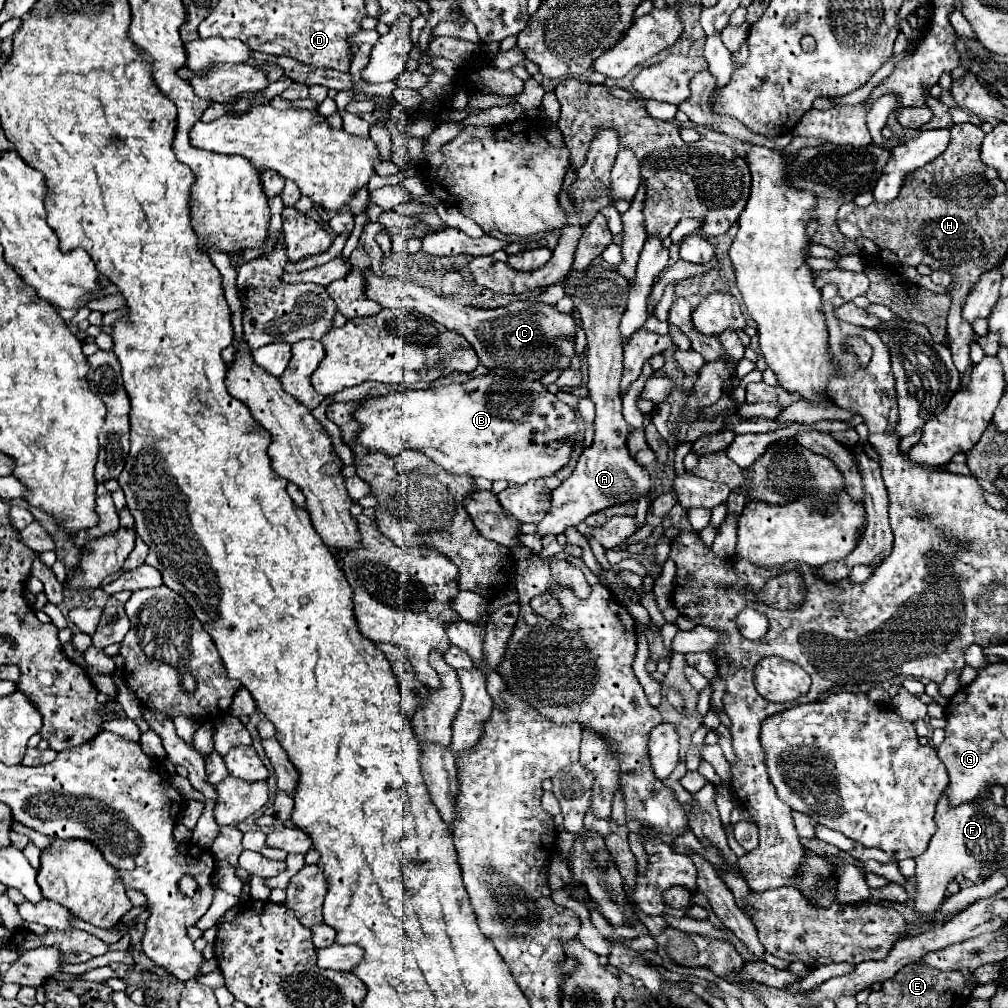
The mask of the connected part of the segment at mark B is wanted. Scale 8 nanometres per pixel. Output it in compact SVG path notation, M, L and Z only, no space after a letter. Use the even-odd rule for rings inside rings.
M494 373L490 375L482 375L482 377L474 377L466 383L450 383L450 385L442 385L442 387L434 387L434 389L418 389L418 391L412 391L412 389L404 389L404 391L394 391L386 397L372 397L372 399L366 399L366 401L360 401L360 407L354 415L354 419L362 425L362 431L358 433L358 445L366 447L366 449L374 449L374 451L382 451L390 457L394 455L400 455L404 453L406 449L416 449L416 451L422 451L424 455L428 455L432 461L436 461L438 465L442 465L448 473L454 473L454 475L470 475L470 477L486 477L490 481L496 481L496 479L506 479L508 483L528 483L530 479L542 479L542 477L550 477L554 475L556 471L560 471L564 465L568 465L570 461L570 453L572 453L572 445L574 445L574 439L578 437L578 415L576 411L562 403L554 393L550 393L540 381L528 381L528 379L504 379L504 377L498 377Z

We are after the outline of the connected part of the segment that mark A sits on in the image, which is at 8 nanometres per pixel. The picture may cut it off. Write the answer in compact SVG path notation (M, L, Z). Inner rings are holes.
M594 261L584 271L572 271L578 275L574 287L576 307L582 319L582 327L588 339L588 395L596 407L594 421L594 441L580 455L576 471L552 491L552 507L546 517L538 523L538 533L558 535L570 525L578 525L588 515L598 513L612 505L622 505L622 501L638 501L650 491L650 473L640 467L628 451L630 425L622 417L622 397L620 397L620 377L622 377L622 345L620 345L620 317L624 315L628 303L628 283L618 279L620 275L606 263ZM602 277L604 281L588 281Z

